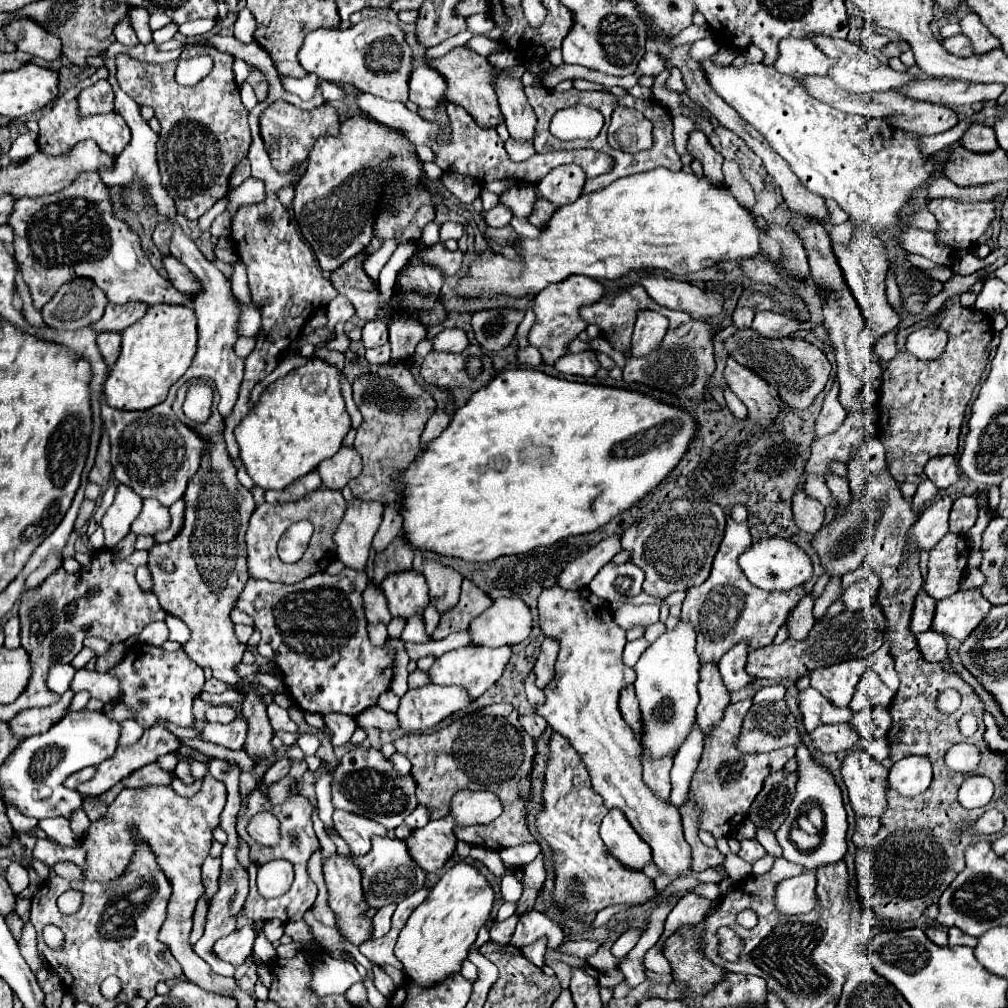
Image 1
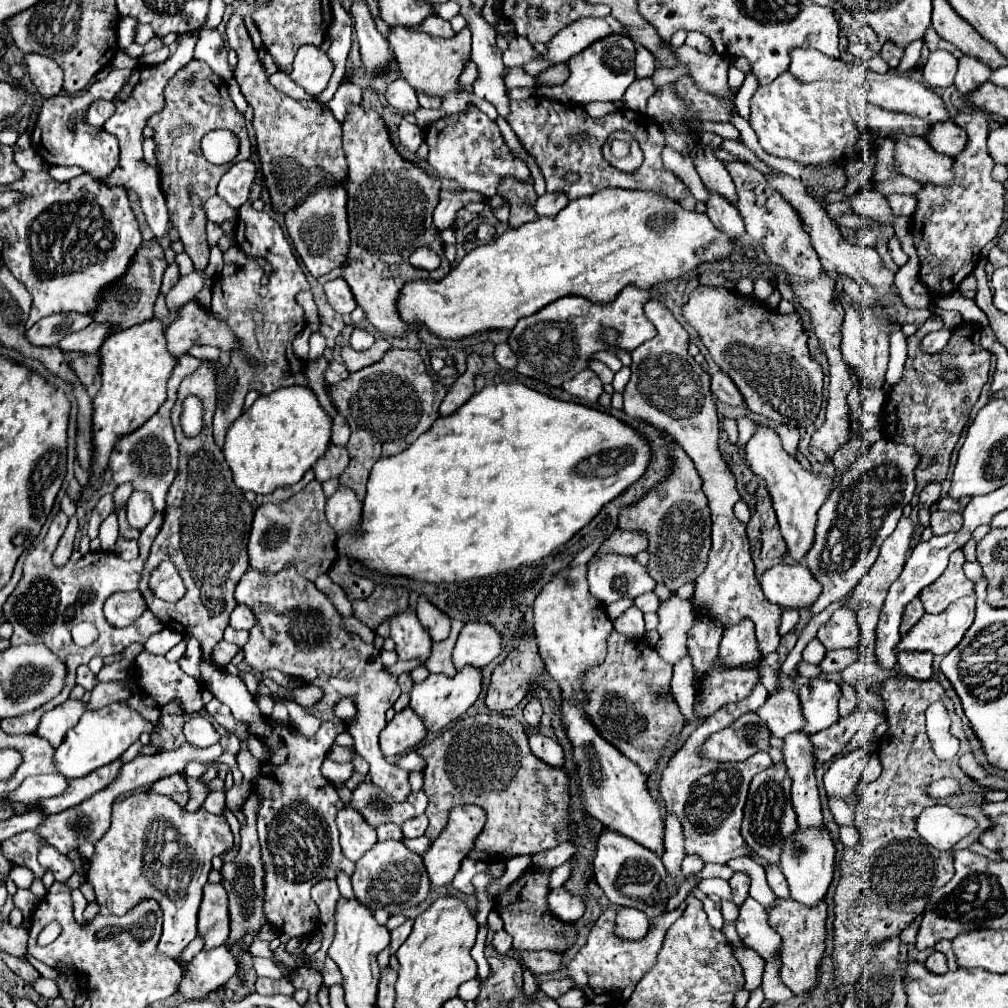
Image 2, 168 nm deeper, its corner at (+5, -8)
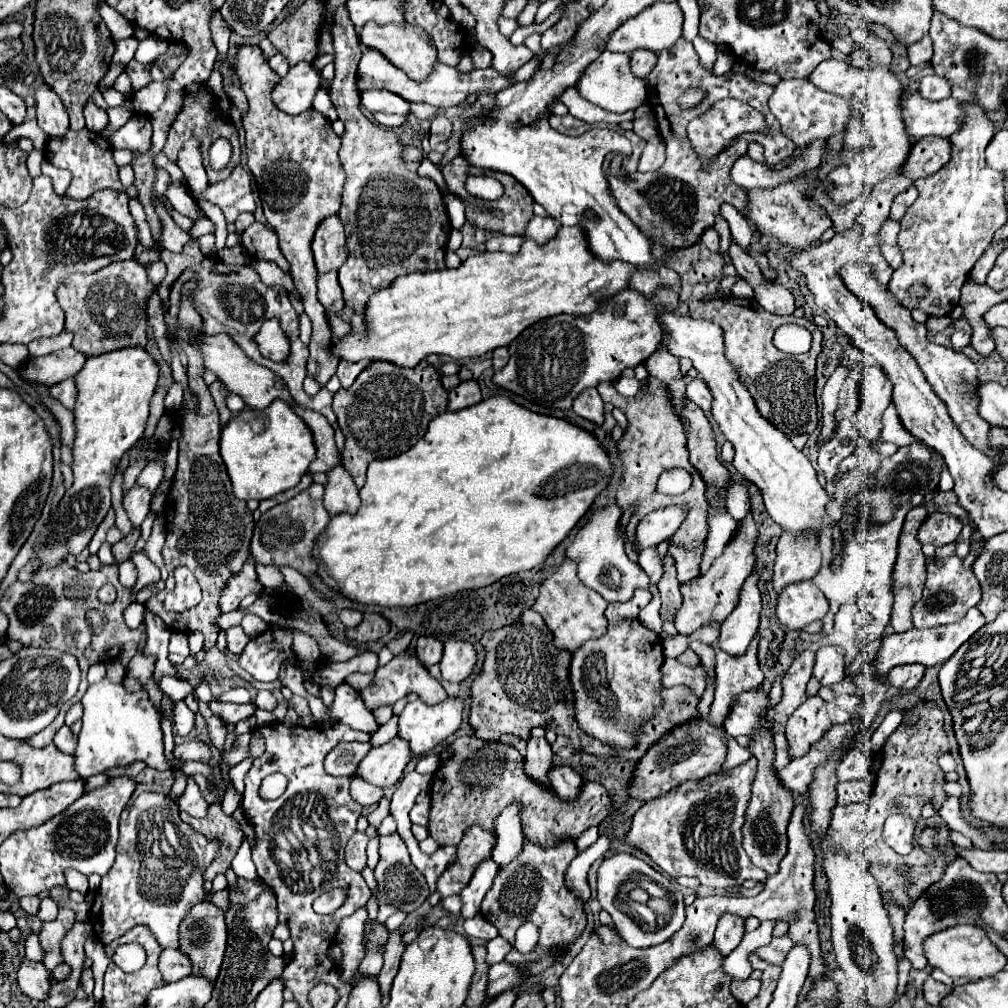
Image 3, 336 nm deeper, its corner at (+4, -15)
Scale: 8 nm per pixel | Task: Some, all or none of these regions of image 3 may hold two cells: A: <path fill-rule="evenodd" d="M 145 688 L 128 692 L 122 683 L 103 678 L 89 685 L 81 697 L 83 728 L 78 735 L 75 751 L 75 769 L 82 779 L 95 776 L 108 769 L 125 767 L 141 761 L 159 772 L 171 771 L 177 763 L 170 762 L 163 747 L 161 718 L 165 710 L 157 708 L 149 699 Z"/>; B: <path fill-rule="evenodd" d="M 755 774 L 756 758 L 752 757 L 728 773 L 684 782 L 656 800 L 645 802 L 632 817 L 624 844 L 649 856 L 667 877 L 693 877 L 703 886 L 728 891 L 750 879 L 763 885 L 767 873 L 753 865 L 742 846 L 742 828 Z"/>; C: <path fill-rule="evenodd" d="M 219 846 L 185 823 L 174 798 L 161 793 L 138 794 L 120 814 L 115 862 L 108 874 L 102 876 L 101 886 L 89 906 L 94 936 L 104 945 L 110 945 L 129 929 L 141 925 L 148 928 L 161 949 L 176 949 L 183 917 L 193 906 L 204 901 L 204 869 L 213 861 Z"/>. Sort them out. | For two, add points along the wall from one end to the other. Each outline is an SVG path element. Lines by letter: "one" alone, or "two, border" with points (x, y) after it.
A: one
B: one
C: one

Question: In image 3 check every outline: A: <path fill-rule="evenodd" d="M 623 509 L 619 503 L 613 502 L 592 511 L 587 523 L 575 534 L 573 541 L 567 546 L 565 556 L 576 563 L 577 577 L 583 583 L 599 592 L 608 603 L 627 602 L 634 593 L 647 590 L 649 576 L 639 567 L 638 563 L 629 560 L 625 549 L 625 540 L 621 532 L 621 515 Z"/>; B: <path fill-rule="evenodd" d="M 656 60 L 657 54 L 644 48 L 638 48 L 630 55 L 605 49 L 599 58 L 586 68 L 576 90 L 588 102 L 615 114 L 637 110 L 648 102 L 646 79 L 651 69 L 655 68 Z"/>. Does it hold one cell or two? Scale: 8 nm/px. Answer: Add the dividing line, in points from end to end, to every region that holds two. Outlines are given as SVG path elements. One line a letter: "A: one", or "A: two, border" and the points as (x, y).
A: one
B: two, border (630, 55), (630, 70), (635, 75), (645, 79)

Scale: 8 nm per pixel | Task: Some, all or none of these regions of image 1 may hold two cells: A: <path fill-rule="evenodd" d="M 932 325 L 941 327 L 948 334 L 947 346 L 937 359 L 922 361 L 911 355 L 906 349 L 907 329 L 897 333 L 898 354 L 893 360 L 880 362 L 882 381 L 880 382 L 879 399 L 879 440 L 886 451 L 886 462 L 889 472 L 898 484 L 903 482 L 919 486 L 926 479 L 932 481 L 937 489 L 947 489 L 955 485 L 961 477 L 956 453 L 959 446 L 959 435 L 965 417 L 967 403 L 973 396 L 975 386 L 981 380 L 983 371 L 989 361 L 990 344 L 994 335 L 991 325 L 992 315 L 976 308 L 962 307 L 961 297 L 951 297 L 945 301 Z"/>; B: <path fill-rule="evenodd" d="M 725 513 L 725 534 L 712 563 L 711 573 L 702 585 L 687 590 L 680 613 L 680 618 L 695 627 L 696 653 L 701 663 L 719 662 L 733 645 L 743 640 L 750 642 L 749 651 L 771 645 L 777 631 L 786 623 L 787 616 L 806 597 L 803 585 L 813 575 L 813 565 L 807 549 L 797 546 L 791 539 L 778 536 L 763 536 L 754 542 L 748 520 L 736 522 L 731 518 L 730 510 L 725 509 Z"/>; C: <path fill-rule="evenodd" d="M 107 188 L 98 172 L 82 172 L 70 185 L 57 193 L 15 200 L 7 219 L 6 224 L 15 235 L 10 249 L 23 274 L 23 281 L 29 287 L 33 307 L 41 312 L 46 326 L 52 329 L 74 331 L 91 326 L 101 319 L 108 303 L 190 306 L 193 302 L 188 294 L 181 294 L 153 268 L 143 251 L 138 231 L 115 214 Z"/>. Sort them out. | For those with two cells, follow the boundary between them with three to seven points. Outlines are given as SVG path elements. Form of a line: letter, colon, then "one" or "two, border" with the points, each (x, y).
A: two, border (955, 456), (944, 454), (931, 458), (923, 468), (924, 475), (927, 478)
B: two, border (753, 541), (737, 559), (739, 568), (750, 582), (768, 591), (785, 591), (802, 586)
C: two, border (108, 302), (91, 280), (85, 277), (74, 276), (65, 282), (40, 310)

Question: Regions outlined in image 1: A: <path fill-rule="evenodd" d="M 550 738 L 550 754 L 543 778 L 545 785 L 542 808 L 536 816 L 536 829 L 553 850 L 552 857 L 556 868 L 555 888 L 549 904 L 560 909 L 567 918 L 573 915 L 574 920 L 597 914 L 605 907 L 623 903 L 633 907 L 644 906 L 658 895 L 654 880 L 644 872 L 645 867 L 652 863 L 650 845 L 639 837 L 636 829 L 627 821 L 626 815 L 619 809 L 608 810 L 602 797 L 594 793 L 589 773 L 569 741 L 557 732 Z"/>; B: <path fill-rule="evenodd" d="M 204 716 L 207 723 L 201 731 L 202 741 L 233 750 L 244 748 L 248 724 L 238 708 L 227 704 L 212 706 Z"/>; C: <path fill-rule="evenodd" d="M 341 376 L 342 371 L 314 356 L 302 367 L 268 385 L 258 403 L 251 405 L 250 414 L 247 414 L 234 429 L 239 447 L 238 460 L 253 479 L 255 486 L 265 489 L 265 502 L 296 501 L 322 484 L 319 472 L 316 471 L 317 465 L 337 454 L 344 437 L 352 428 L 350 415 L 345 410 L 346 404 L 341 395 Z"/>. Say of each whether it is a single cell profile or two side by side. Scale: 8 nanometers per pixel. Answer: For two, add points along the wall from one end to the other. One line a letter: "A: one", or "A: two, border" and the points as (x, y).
A: two, border (608, 810), (599, 825), (599, 836), (605, 849), (625, 867), (638, 869), (643, 872)
B: two, border (238, 715), (226, 723), (207, 722)
C: two, border (315, 469), (313, 468), (299, 476), (283, 488), (265, 490)

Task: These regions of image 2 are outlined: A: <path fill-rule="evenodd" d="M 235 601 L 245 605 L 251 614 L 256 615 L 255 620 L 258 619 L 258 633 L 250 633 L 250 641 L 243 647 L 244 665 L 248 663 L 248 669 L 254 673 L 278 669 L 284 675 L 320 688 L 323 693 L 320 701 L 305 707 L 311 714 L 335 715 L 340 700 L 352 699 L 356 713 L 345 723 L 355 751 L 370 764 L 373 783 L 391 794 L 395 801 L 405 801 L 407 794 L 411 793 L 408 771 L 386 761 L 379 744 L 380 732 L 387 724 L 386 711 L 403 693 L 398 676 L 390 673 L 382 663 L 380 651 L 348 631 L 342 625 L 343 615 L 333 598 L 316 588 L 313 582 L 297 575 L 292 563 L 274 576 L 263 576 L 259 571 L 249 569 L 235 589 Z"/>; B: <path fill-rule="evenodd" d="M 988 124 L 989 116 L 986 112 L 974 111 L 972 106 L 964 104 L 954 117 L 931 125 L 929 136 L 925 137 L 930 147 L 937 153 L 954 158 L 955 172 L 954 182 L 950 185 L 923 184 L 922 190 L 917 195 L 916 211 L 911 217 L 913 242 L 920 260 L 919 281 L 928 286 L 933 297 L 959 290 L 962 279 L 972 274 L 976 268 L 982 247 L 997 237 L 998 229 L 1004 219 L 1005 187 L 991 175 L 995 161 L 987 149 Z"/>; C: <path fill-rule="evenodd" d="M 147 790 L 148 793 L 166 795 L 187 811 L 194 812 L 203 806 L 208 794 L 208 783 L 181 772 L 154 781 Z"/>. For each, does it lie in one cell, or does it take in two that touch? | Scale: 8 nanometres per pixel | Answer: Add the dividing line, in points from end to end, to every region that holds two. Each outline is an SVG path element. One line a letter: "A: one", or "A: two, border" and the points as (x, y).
A: one
B: two, border (950, 118), (967, 134), (967, 142), (963, 151), (954, 158)
C: two, border (183, 773), (182, 776), (188, 793), (185, 806)

